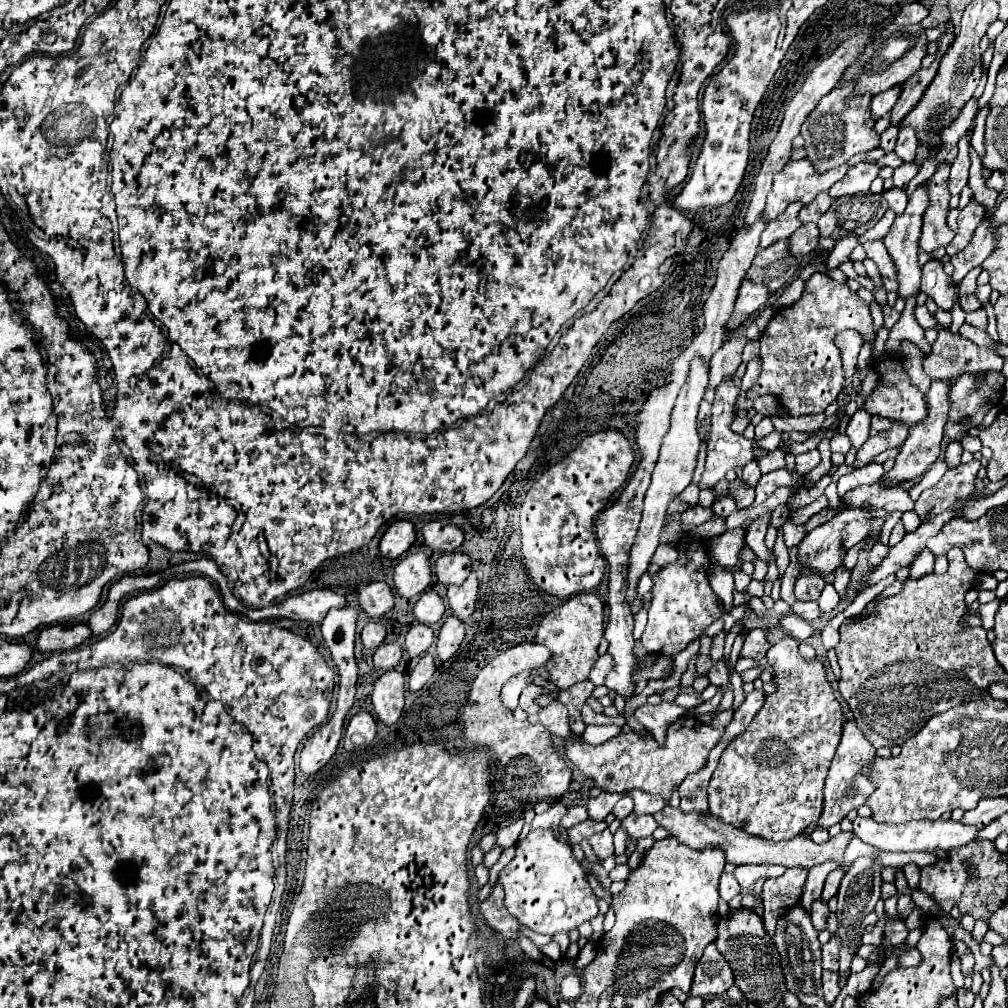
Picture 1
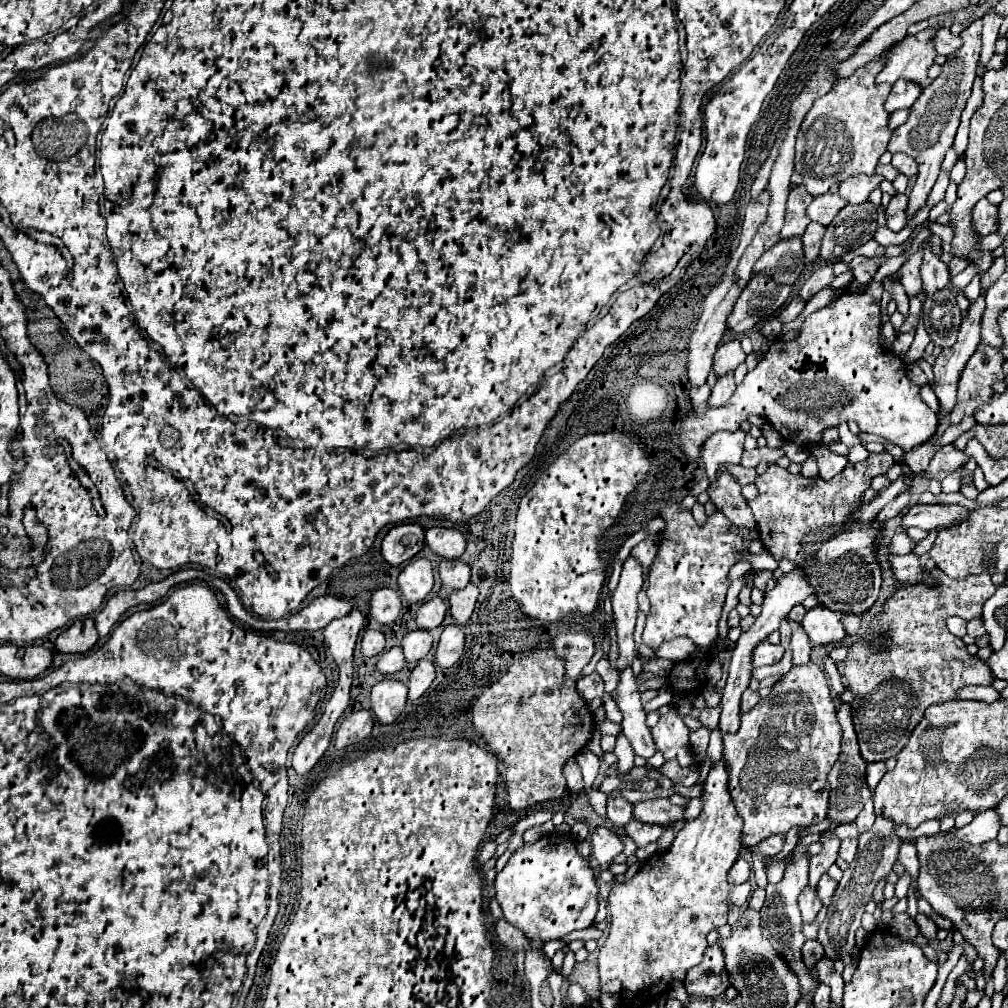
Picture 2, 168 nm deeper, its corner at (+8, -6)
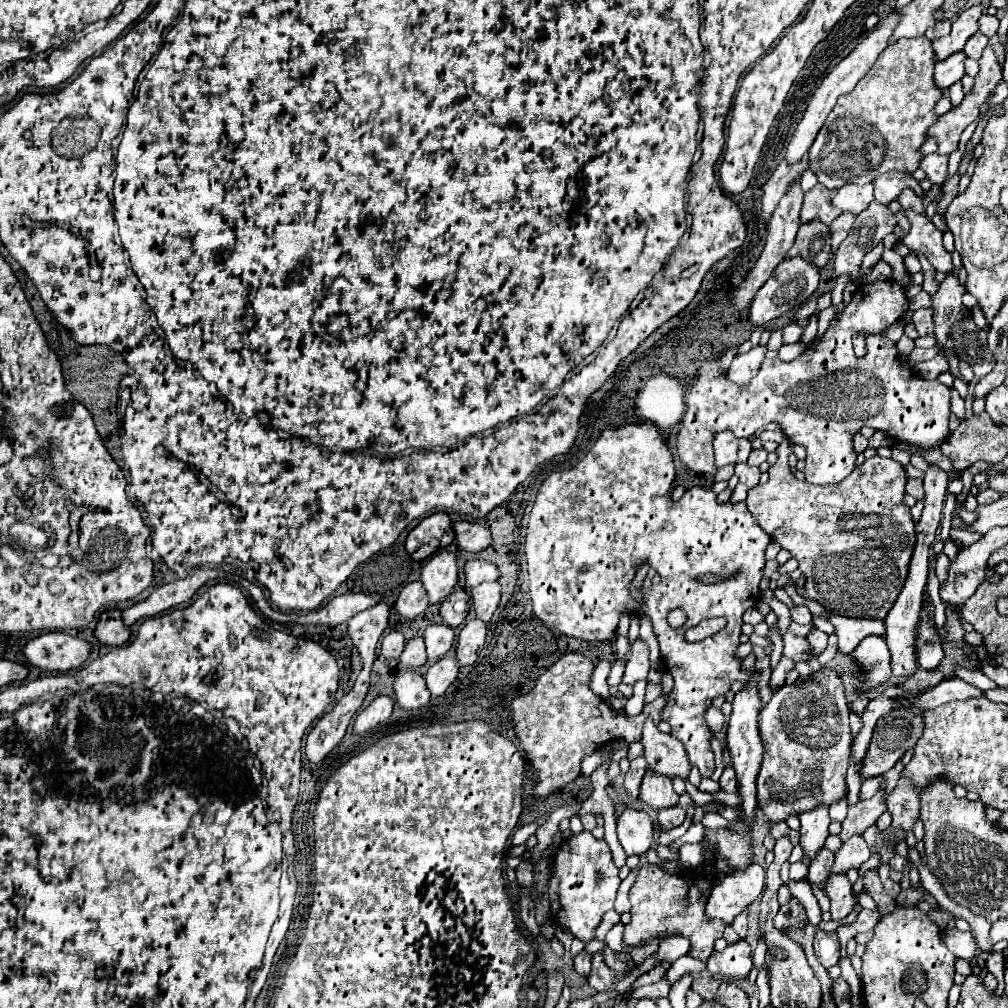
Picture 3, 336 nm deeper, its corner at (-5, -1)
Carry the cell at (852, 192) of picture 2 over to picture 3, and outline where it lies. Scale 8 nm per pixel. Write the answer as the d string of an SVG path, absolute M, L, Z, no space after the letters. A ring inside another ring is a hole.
M886 172L882 176L878 176L874 182L874 198L880 204L888 204L892 200L898 198L898 194L904 188L914 188L918 196L922 196L922 188L918 186L918 182L910 176L910 174L902 174L902 172Z

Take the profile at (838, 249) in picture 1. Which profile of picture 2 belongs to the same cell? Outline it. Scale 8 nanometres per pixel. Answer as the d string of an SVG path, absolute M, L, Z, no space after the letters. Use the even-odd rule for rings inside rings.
M825 265L825 267L817 269L817 271L803 283L803 287L801 287L801 291L799 291L799 297L801 297L803 301L809 301L817 291L821 291L823 287L827 287L833 279L835 279L835 275L833 275L833 271L831 271L831 265Z

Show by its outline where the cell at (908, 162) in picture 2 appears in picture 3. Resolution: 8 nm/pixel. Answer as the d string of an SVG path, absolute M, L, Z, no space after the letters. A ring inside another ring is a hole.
M928 154L922 158L920 162L920 168L926 172L926 178L932 182L932 184L942 184L944 178L946 178L946 172L948 172L948 156L940 156L940 154Z

